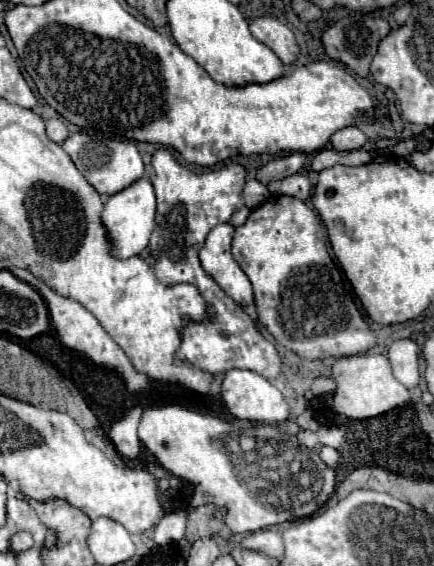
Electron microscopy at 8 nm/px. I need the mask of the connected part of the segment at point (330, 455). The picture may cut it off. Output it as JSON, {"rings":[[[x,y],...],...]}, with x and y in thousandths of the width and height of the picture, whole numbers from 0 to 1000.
{"rings":[[[742,790],[737,807],[742,807],[742,814],[747,814],[756,825],[770,825],[770,829],[779,825],[783,804],[779,804],[779,797],[774,797],[774,793],[765,793],[765,790]]]}

